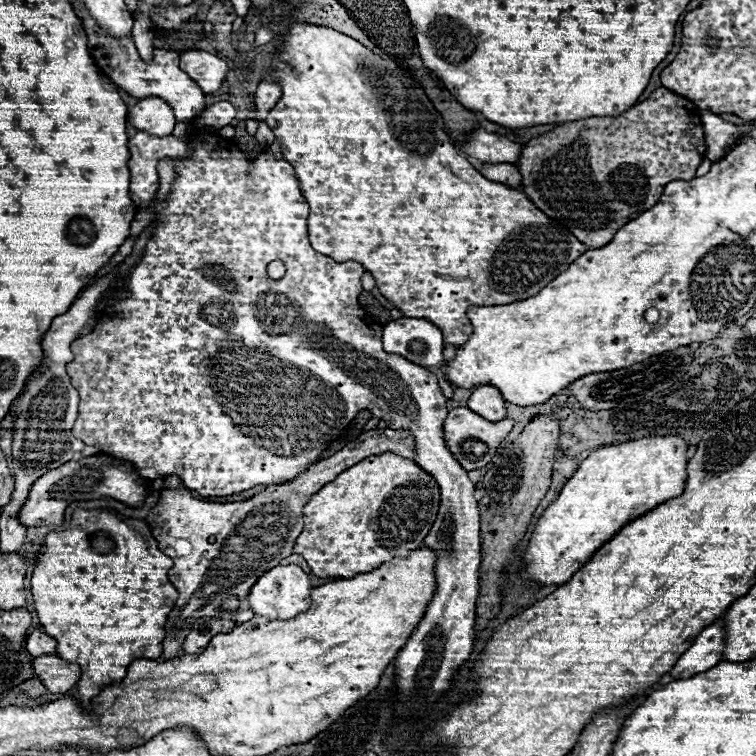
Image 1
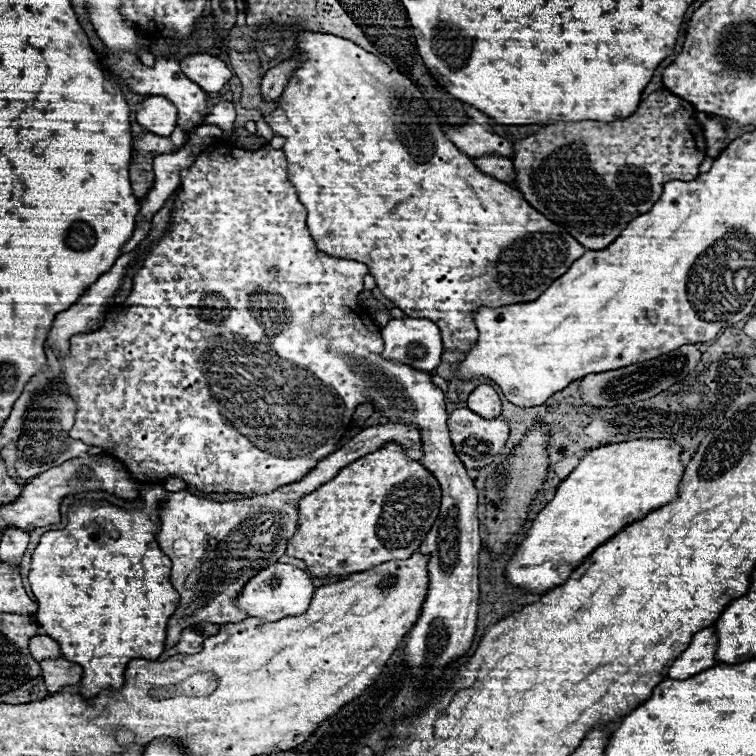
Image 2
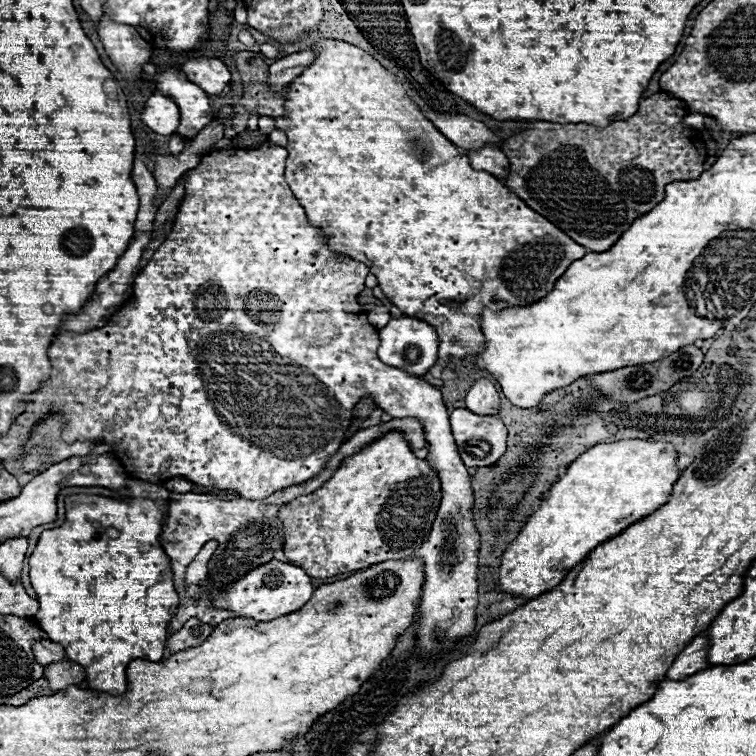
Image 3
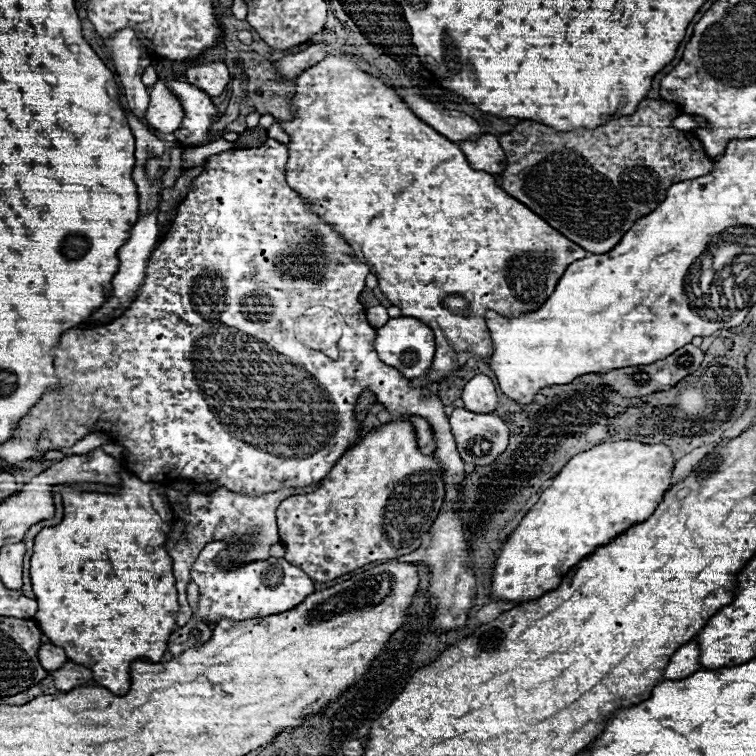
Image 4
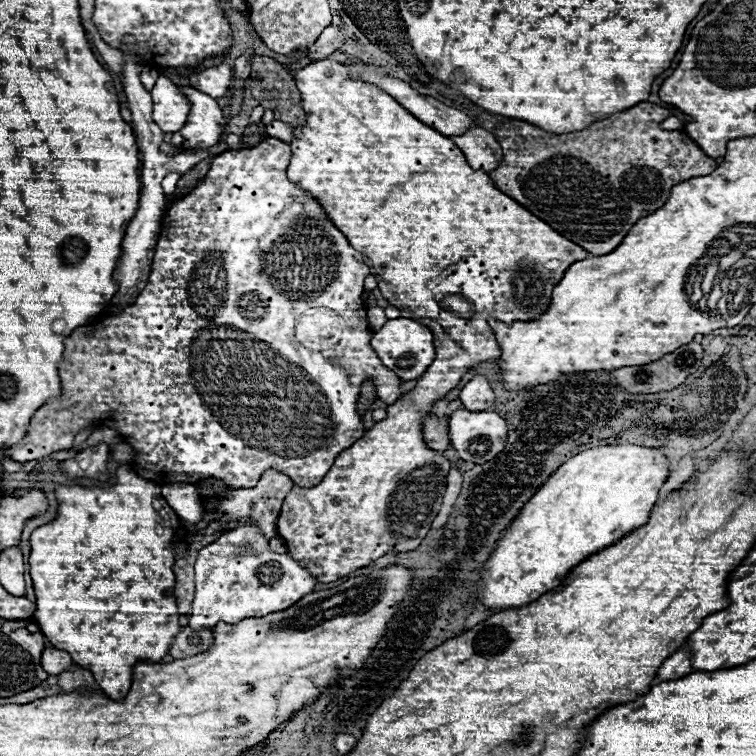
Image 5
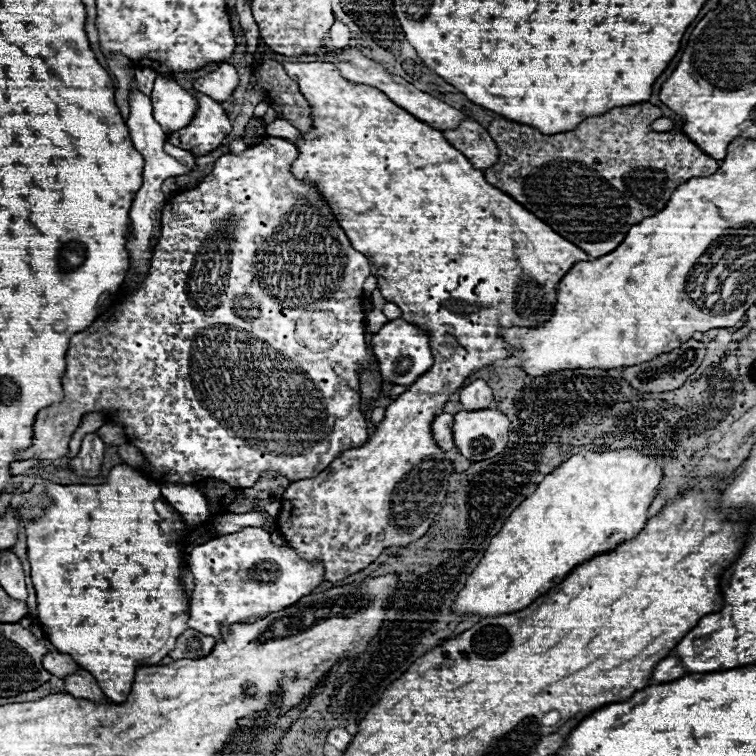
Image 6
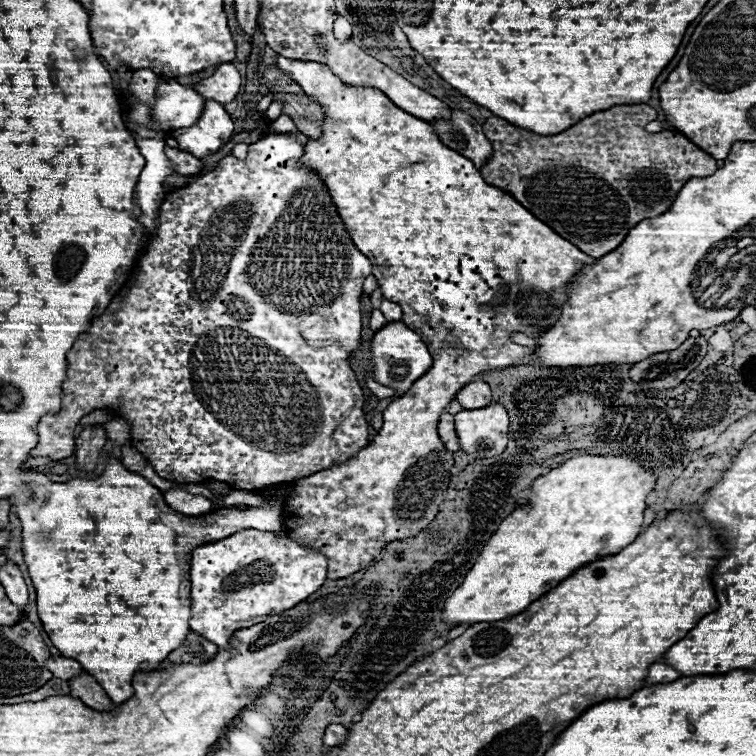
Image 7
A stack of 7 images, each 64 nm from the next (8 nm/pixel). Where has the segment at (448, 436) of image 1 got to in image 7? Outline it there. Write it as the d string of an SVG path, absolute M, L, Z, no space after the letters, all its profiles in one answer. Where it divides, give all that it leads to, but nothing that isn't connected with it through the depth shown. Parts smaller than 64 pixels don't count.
M502 406L462 410L456 414L460 448L474 458L492 458L506 448L510 420Z

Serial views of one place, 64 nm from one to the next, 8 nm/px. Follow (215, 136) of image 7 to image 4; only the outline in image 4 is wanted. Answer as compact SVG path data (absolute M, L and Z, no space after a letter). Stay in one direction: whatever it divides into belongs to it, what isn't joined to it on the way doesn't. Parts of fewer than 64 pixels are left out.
M166 80L166 86L184 108L182 128L174 132L176 142L180 142L180 146L198 146L200 142L208 142L208 130L218 120L218 110L214 108L210 96L200 88L180 80Z

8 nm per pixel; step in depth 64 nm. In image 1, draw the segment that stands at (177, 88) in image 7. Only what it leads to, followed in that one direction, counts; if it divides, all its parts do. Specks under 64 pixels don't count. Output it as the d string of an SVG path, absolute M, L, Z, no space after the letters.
M142 98L136 106L128 110L128 124L132 124L140 132L148 132L150 136L172 134L176 118L172 108L162 98Z

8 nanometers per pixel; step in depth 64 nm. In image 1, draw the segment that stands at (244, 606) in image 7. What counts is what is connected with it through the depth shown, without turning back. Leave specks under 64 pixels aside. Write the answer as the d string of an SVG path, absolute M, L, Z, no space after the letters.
M290 564L290 566L276 566L274 570L266 572L250 590L248 594L248 602L254 610L256 616L266 616L268 620L288 620L294 618L296 614L300 614L302 610L308 608L308 594L310 594L312 586L308 580L308 574Z

